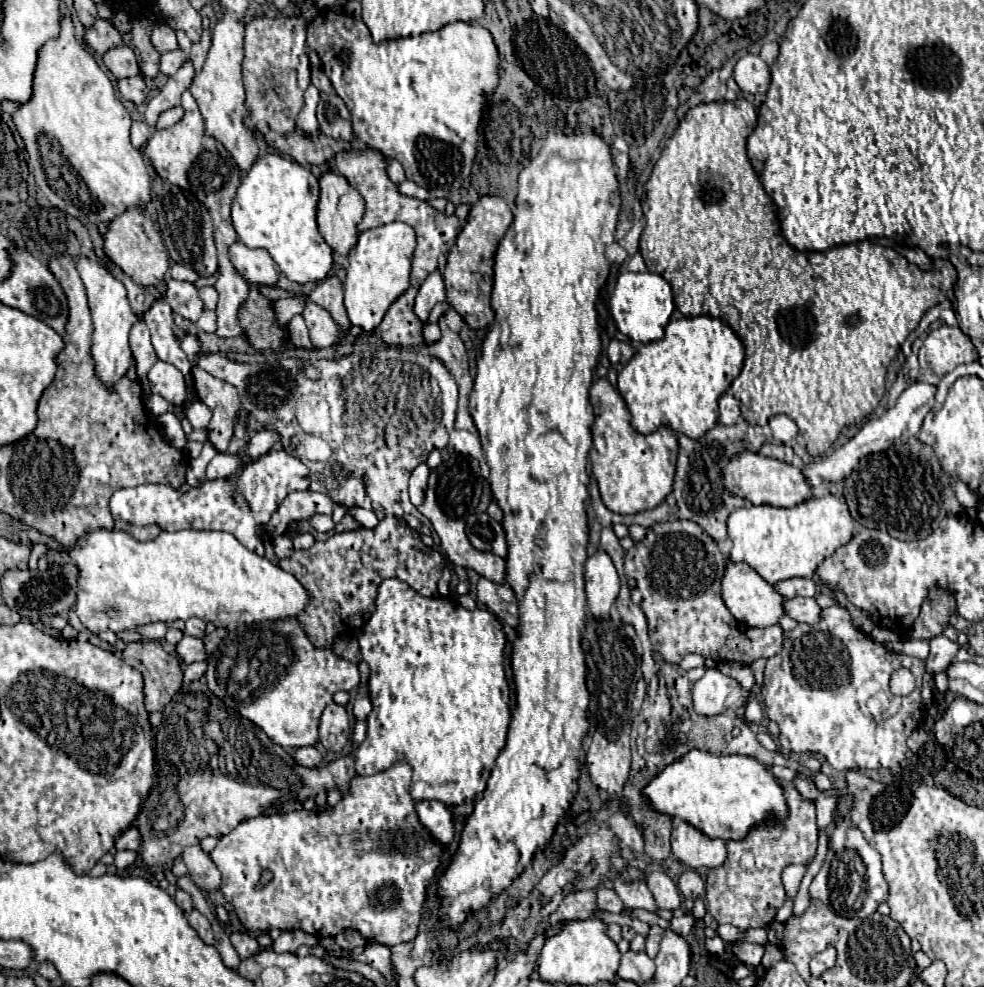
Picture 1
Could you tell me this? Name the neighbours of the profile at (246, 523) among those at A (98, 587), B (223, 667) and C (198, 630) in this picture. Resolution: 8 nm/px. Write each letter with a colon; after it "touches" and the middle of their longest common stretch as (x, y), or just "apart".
A: touches (218, 531)
B: apart
C: apart

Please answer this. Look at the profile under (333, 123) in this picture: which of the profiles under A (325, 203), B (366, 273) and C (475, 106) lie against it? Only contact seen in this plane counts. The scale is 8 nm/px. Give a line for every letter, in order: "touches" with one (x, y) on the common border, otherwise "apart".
A: apart
B: apart
C: touches (349, 113)

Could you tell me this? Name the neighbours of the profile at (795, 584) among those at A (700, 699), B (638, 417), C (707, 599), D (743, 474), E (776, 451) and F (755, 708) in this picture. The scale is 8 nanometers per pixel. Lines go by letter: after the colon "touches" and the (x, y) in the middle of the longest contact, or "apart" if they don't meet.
A: apart
B: apart
C: apart
D: apart
E: apart
F: apart

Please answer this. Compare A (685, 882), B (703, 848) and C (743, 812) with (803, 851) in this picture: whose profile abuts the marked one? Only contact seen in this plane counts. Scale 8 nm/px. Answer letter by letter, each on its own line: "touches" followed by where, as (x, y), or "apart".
A: touches (704, 884)
B: touches (724, 860)
C: touches (768, 824)

